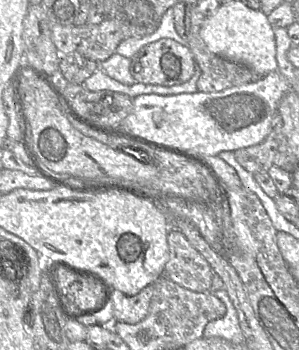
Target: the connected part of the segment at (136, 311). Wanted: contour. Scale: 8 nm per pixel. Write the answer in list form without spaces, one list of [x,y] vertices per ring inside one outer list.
[[[154,282],[145,286],[133,296],[113,289],[113,316],[118,322],[136,324],[147,315],[149,304],[154,293]]]

